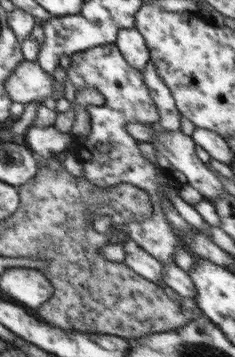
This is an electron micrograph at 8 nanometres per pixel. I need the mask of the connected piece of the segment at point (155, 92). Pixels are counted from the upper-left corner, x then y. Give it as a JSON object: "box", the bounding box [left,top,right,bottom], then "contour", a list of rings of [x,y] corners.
{"box":[143,61,180,131],"contour":[[[149,61],[143,74],[143,82],[146,84],[152,101],[158,109],[160,121],[158,126],[169,131],[180,131],[180,112],[175,106],[174,98],[170,94],[170,90],[164,85],[162,78],[156,73],[153,62]]]}

